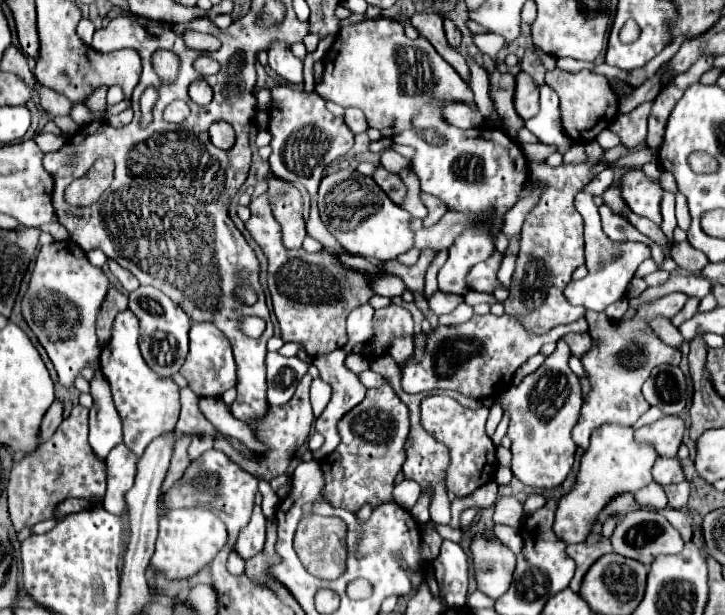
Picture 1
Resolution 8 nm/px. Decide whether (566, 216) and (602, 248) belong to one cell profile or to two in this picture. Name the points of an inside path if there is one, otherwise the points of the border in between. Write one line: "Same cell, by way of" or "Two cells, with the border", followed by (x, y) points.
Two cells, with the border (583, 191), (579, 192), (575, 196), (574, 205), (577, 209), (577, 212), (579, 212), (579, 214), (583, 217), (584, 220), (585, 265)

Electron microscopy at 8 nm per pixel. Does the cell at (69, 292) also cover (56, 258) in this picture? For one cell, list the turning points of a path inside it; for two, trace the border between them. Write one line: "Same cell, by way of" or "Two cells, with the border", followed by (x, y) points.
Same cell, by way of (63, 275)

